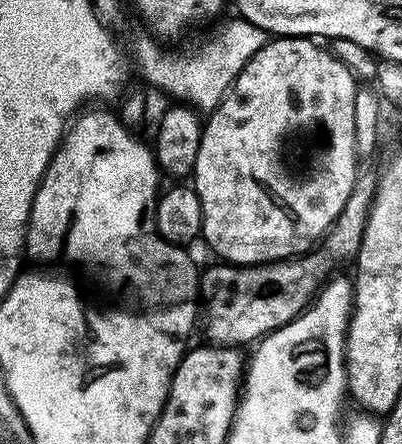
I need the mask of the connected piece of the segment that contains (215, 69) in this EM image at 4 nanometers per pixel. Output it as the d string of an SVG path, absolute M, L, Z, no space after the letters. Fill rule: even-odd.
M235 19L226 21L217 32L209 36L201 48L196 48L193 52L171 52L170 49L163 48L168 46L156 38L138 41L136 64L140 67L145 82L161 88L166 95L173 96L173 101L190 104L201 113L215 112L246 62L254 58L254 54L258 54L258 50L262 50L262 46L266 46L270 39L269 33L263 32L249 20Z

